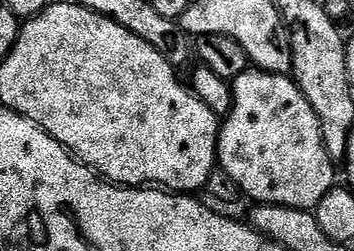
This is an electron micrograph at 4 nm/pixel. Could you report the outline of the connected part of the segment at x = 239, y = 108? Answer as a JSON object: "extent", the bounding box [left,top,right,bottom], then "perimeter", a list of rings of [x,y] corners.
{"extent":[218,67,336,210],"perimeter":[[[255,67],[240,74],[232,82],[232,87],[234,89],[234,109],[231,110],[229,116],[221,121],[218,130],[218,164],[220,167],[235,180],[236,186],[240,186],[243,197],[247,201],[249,199],[254,200],[255,205],[275,204],[285,208],[304,208],[307,210],[317,208],[320,198],[324,198],[324,194],[328,194],[328,190],[335,187],[334,168],[336,168],[336,164],[335,161],[331,160],[328,150],[324,150],[324,134],[320,134],[320,118],[316,118],[316,110],[312,110],[312,106],[308,106],[308,98],[304,98],[304,94],[289,75],[280,72],[264,72]]]}

